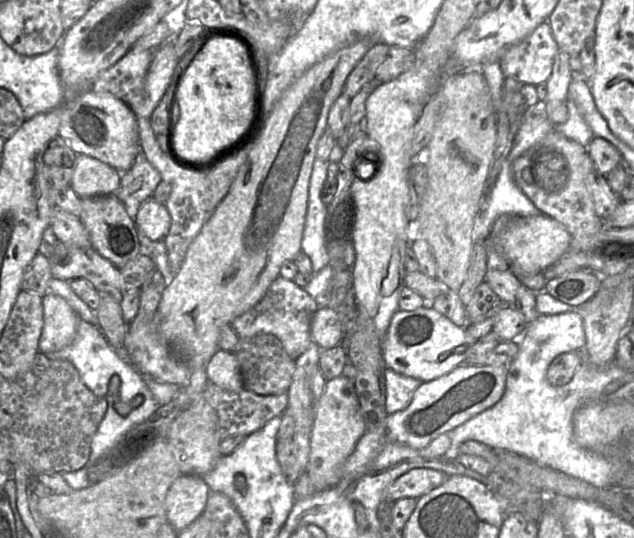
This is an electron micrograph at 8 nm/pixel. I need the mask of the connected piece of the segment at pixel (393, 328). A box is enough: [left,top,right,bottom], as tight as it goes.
[381,307,476,382]

